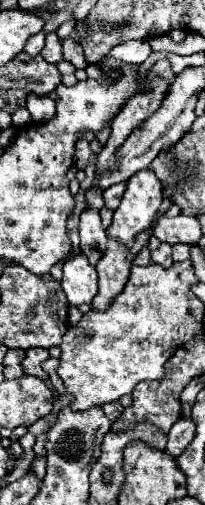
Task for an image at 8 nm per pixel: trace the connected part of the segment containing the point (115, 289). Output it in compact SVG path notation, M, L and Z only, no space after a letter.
M144 232L138 236L136 244L132 248L124 248L116 240L108 240L108 248L102 256L102 260L96 264L98 278L100 278L100 290L96 298L92 300L92 310L106 312L112 306L112 300L124 290L124 284L130 276L132 260L140 252L140 248L150 238L150 232Z

